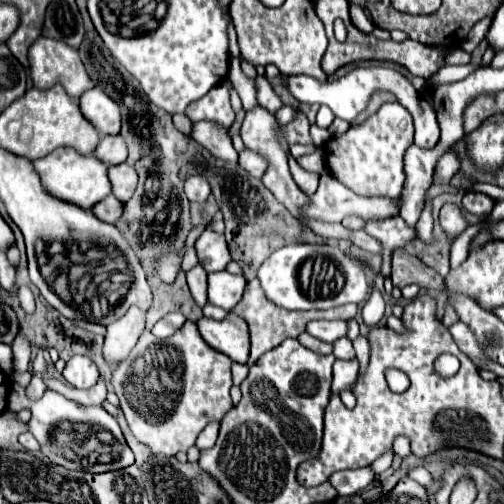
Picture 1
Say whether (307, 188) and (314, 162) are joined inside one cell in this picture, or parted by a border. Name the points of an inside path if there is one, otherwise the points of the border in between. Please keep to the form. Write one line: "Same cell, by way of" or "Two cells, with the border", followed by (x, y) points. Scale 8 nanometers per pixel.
Two cells, with the border (296, 159), (297, 165), (300, 165), (301, 169), (307, 170), (311, 173), (322, 174)

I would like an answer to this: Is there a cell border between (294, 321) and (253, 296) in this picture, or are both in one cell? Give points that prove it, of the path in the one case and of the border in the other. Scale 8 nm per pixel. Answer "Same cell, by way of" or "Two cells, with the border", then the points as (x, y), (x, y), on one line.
Same cell, by way of (275, 312)

